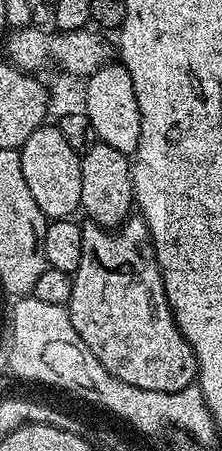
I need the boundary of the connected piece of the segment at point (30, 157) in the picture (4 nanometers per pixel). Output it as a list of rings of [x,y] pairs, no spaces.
[[[45,124],[30,132],[28,139],[21,144],[19,152],[22,176],[45,218],[72,218],[80,210],[82,196],[80,155],[74,148],[70,148],[70,144],[66,144],[66,136],[62,136],[59,125]]]

